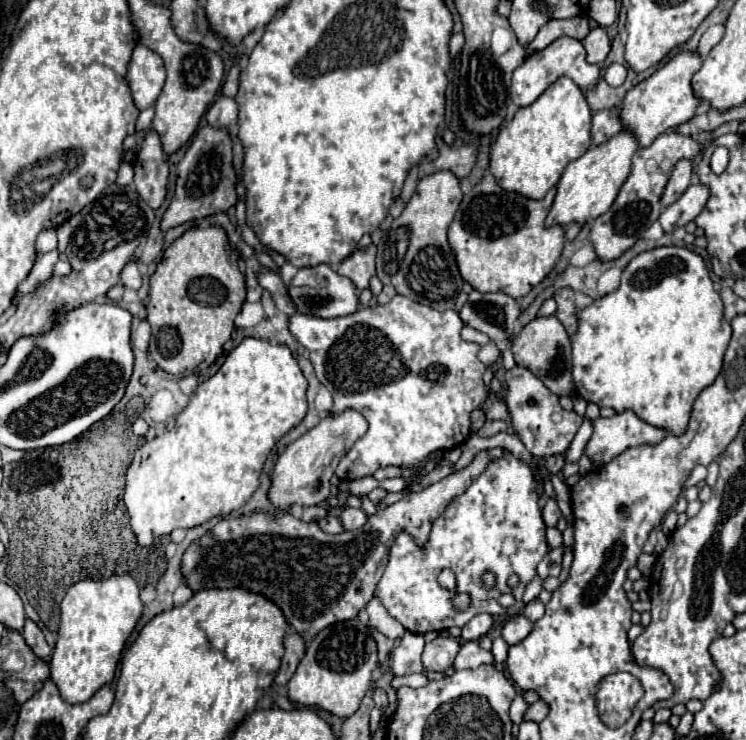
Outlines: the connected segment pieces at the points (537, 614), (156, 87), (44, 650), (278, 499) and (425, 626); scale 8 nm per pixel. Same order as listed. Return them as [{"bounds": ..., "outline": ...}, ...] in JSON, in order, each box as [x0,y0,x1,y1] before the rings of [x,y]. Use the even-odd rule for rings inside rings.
[{"bounds":[524,598,544,622],"outline":[[[538,598],[532,600],[532,602],[526,604],[526,608],[524,608],[524,616],[528,616],[532,622],[540,620],[540,618],[544,616],[544,604],[542,604]]]},{"bounds":[128,44,164,110],"outline":[[[138,44],[128,66],[128,84],[132,90],[132,100],[138,110],[152,106],[164,86],[164,62],[162,58],[144,44]]]},{"bounds":[22,618,50,660],"outline":[[[26,618],[24,622],[24,628],[22,628],[22,636],[26,640],[26,644],[44,660],[50,660],[50,646],[42,634],[42,630],[38,628],[36,622],[32,622],[30,618]]]},{"bounds":[266,410,368,510],"outline":[[[346,410],[336,416],[326,416],[318,426],[308,430],[304,436],[294,440],[284,454],[274,464],[274,470],[270,474],[270,488],[266,492],[270,504],[276,510],[290,510],[294,504],[300,504],[304,508],[308,506],[320,506],[330,496],[330,480],[334,476],[334,470],[338,462],[346,456],[346,452],[352,448],[352,444],[366,434],[368,424],[356,410]]]},{"bounds":[374,450,548,634],"outline":[[[504,450],[502,458],[492,460],[486,470],[472,480],[472,484],[454,500],[448,502],[444,512],[434,520],[432,538],[424,550],[412,546],[410,536],[398,536],[388,566],[376,586],[374,596],[382,600],[386,610],[410,632],[424,634],[430,630],[448,630],[452,626],[464,626],[476,614],[516,616],[520,612],[522,594],[530,580],[536,576],[538,562],[548,554],[546,526],[538,506],[538,482],[534,478],[532,464],[522,462],[512,452]],[[450,568],[456,574],[456,592],[468,592],[472,604],[464,612],[456,612],[450,604],[450,594],[438,584],[438,574]],[[492,570],[498,576],[496,588],[488,590],[480,582],[480,574]],[[516,574],[520,584],[510,588],[508,578]],[[510,592],[516,604],[502,608],[498,604],[500,594]]]}]

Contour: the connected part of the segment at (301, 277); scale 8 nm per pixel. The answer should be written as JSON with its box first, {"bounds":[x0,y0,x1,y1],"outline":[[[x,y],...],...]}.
{"bounds":[288,264,360,318],"outline":[[[318,264],[314,268],[300,268],[298,274],[290,282],[288,294],[294,302],[294,306],[298,306],[298,310],[302,310],[304,314],[310,314],[310,316],[320,316],[320,318],[348,316],[360,308],[356,286],[348,278],[336,274],[328,264]]]}

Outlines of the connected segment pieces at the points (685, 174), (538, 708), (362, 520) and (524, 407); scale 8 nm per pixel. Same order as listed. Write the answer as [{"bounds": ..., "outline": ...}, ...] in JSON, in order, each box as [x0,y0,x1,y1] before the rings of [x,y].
[{"bounds":[660,160,692,206],"outline":[[[690,160],[676,162],[676,166],[672,170],[672,176],[666,184],[666,190],[662,194],[662,200],[660,200],[662,206],[674,204],[684,194],[684,190],[690,186],[690,178],[692,178],[692,162]]]},{"bounds":[524,700,550,722],"outline":[[[536,700],[534,704],[530,704],[530,708],[524,714],[524,720],[534,720],[534,722],[542,722],[546,718],[546,714],[550,712],[550,708],[546,706],[546,702]]]},{"bounds":[340,508,368,530],"outline":[[[344,508],[342,518],[340,518],[340,522],[346,530],[358,530],[360,526],[366,524],[366,520],[368,520],[368,516],[362,508]]]},{"bounds":[506,366,582,458],"outline":[[[514,366],[506,372],[506,386],[506,404],[512,416],[512,426],[524,442],[526,450],[534,458],[564,454],[570,448],[570,442],[574,440],[578,426],[582,424],[582,416],[578,416],[576,412],[566,412],[560,406],[558,396],[546,390],[546,386],[542,386],[542,382],[522,366]]]}]

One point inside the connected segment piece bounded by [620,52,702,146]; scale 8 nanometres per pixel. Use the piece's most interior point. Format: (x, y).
(661, 102)

